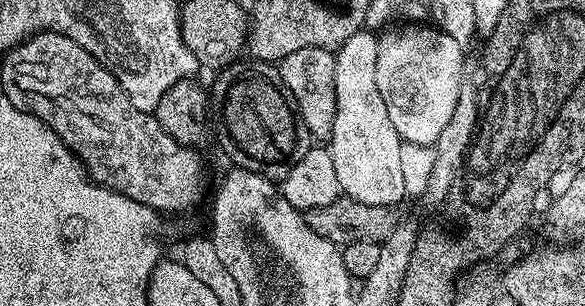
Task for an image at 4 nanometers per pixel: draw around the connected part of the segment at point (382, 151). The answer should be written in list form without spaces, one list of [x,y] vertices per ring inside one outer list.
[[[364,29],[353,33],[335,55],[335,120],[329,150],[333,169],[337,169],[339,190],[346,198],[365,201],[365,205],[395,207],[407,195],[401,174],[404,142],[393,127],[377,89],[377,49],[378,38]]]

